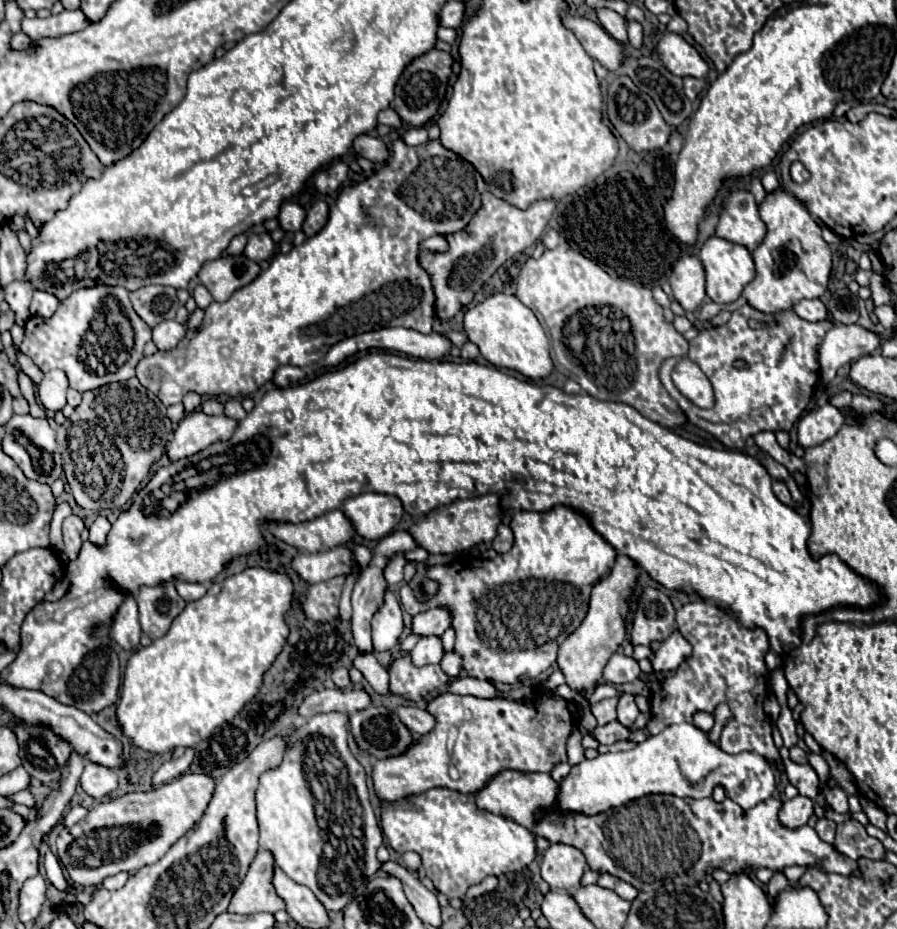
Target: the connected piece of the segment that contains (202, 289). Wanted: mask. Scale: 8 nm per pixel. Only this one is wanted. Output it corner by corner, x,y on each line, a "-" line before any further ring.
198,284
198,286
194,288
192,298
196,300
198,308
206,308
206,306
210,306
210,304
212,304
212,300
214,300
214,298
210,296
210,292
206,290
206,286
204,286
204,284

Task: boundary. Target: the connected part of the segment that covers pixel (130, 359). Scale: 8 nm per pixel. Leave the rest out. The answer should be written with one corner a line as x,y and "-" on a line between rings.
122,286
74,290
68,298
60,300
52,318
30,318
24,330
26,334
20,350
30,356
42,372
52,368
64,370
78,392
132,378
136,364
142,358
144,344
152,338
152,328
134,312
128,300
128,290

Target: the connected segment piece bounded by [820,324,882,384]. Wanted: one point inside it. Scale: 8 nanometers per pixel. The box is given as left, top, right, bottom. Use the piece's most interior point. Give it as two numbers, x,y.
843,344

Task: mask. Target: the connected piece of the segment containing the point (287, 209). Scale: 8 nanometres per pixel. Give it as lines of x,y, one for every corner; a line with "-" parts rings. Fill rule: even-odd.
284,202
284,204
282,204
282,210
280,210
278,220
280,220
280,226
282,226
284,230
288,230
288,232
300,230
304,218
306,218
306,212
304,212
304,208
300,208
298,204
294,204
294,202

